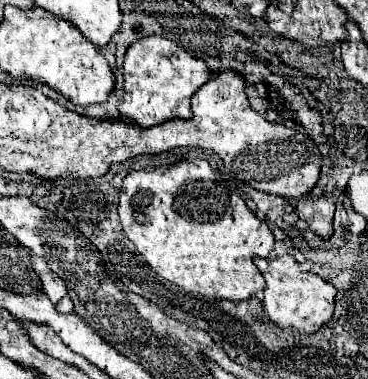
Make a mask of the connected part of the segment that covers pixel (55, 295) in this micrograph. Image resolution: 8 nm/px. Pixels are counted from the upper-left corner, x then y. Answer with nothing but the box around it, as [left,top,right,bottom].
[33,256,67,304]

